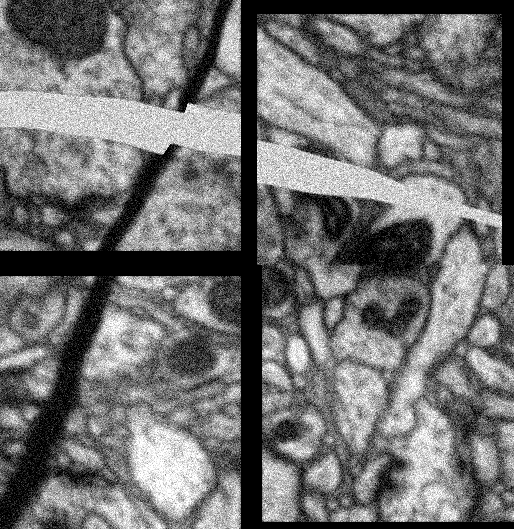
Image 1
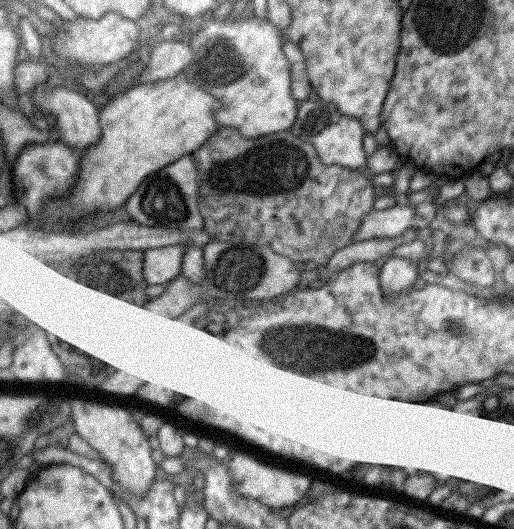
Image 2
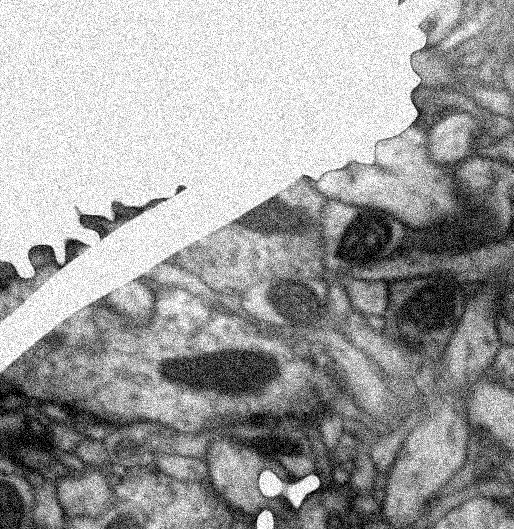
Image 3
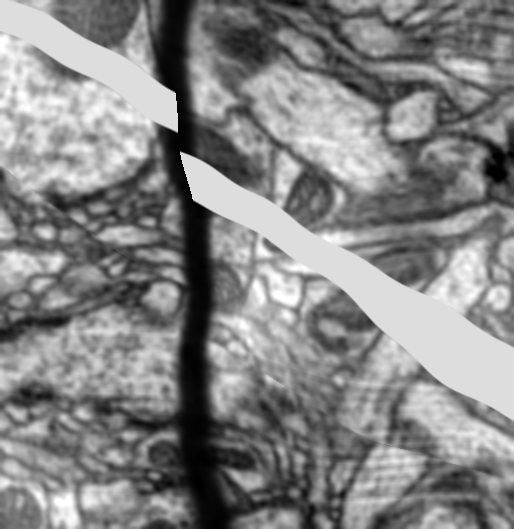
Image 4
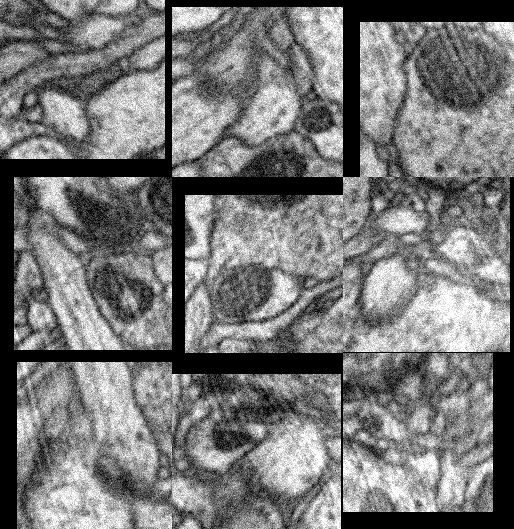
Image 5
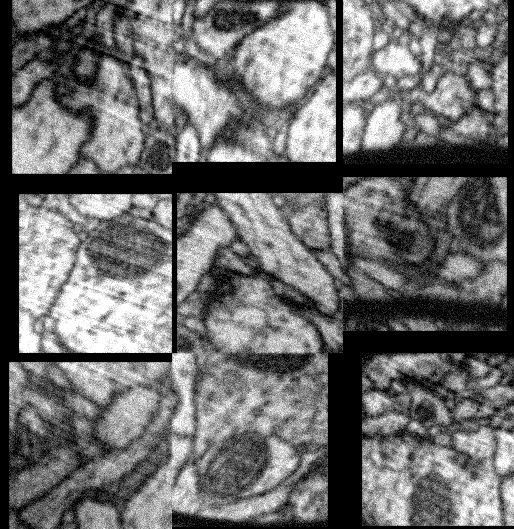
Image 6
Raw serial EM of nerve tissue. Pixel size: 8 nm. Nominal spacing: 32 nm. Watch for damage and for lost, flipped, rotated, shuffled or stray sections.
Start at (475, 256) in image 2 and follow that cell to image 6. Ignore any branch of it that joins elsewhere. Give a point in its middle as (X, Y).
(473, 127)

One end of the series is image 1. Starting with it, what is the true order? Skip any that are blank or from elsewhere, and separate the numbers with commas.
1, 5, 6, 4, 3, 2

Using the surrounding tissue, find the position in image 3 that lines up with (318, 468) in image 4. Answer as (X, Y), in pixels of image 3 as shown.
(361, 446)

